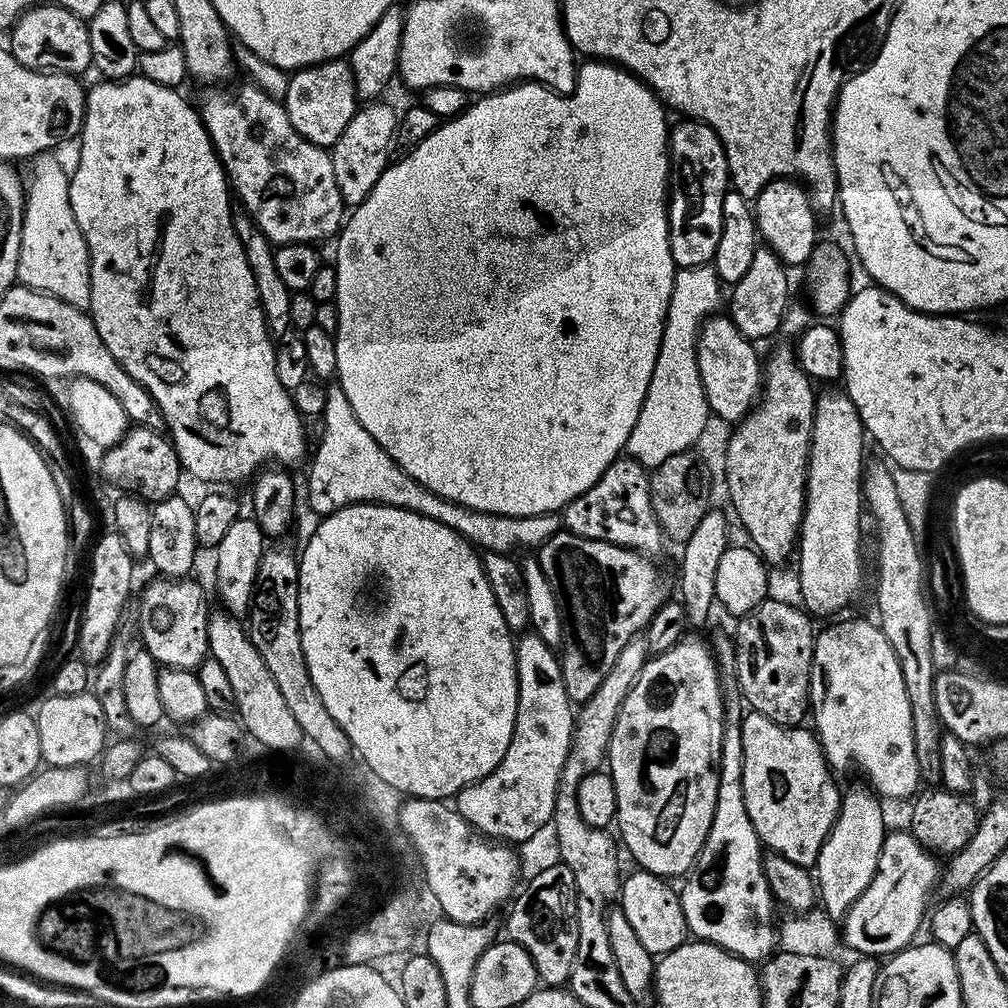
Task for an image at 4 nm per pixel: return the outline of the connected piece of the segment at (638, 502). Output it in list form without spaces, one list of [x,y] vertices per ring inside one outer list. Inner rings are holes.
[[[617,458],[602,478],[586,490],[583,498],[566,505],[562,510],[562,524],[576,536],[633,548],[649,558],[656,558],[666,545],[664,531],[654,514],[650,498],[649,469],[631,458]]]

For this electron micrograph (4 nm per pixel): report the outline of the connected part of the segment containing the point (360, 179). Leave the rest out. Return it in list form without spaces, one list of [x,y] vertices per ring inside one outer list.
[[[368,102],[357,107],[354,118],[350,118],[346,130],[342,130],[342,138],[338,138],[338,142],[332,145],[330,149],[330,155],[334,162],[334,182],[338,182],[338,194],[342,194],[345,205],[361,204],[370,194],[370,190],[374,190],[378,178],[382,178],[382,174],[387,170],[390,163],[388,151],[391,153],[394,148],[398,112],[397,109],[394,110],[390,105],[384,103]]]

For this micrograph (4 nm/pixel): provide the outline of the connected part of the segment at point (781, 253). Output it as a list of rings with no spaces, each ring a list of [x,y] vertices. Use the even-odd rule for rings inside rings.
[[[795,178],[771,180],[754,197],[754,211],[759,239],[778,257],[781,263],[785,266],[807,265],[810,254],[818,243],[818,235],[816,236],[818,213],[812,207],[808,189]]]

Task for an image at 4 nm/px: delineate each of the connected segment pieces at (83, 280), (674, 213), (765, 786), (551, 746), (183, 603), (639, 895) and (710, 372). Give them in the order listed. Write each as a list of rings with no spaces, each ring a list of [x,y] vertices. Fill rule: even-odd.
[[[55,151],[31,157],[32,181],[26,184],[22,246],[18,250],[16,279],[21,285],[57,296],[75,308],[88,308],[90,302],[90,266],[88,243],[74,218],[68,193],[69,173],[64,172]]]
[[[687,118],[673,123],[668,134],[668,158],[670,161],[670,183],[668,185],[668,241],[670,254],[674,258],[677,268],[702,266],[711,264],[714,254],[718,250],[718,242],[722,238],[722,198],[730,190],[728,179],[728,163],[726,150],[714,134],[710,126],[701,120]]]
[[[745,711],[740,722],[744,751],[742,790],[746,794],[746,810],[750,814],[750,822],[754,822],[754,830],[760,835],[761,841],[771,851],[790,858],[790,862],[812,866],[840,813],[842,788],[836,785],[837,777],[828,765],[815,731],[808,729],[807,732],[806,729],[804,726],[775,724],[762,714]]]
[[[524,634],[516,640],[516,673],[516,725],[510,746],[493,772],[454,797],[455,810],[480,835],[512,846],[519,846],[551,821],[574,727],[574,701],[566,694],[559,655],[542,638]]]
[[[156,578],[142,594],[140,604],[140,636],[143,649],[163,667],[199,668],[208,655],[208,596],[202,585],[193,578],[175,582],[170,578]]]
[[[643,870],[635,871],[623,877],[618,906],[626,914],[634,934],[638,934],[638,942],[642,942],[642,946],[653,958],[659,958],[685,943],[689,935],[688,923],[682,914],[679,891],[675,887],[672,889],[665,877]]]
[[[728,314],[709,316],[700,325],[696,365],[713,417],[739,422],[752,411],[762,392],[762,356],[756,353],[756,348],[757,345],[743,336]]]

